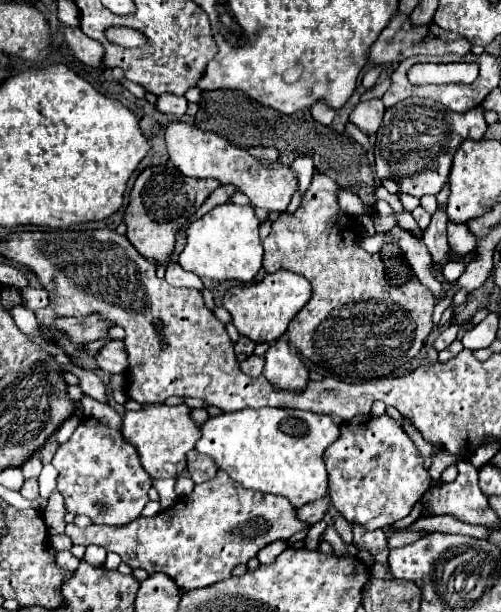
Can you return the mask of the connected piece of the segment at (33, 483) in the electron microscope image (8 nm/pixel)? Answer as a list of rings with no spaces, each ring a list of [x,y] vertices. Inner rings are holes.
[[[37,478],[25,480],[25,484],[23,484],[23,488],[21,488],[19,492],[21,492],[21,496],[25,496],[25,498],[29,498],[29,500],[37,498],[37,496],[39,496],[39,482],[37,482]]]

